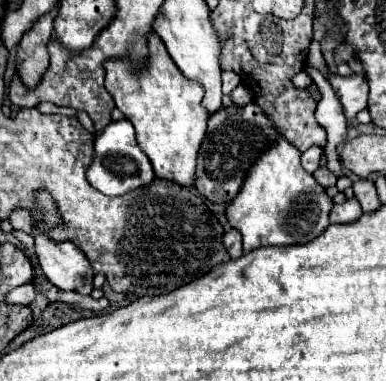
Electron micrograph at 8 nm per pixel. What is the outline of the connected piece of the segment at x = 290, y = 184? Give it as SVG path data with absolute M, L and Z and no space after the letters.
M280 137L250 167L242 191L238 191L236 199L226 207L226 219L240 231L244 251L252 251L264 245L308 243L330 225L330 209L332 199L326 195L324 187L302 169L300 151Z

